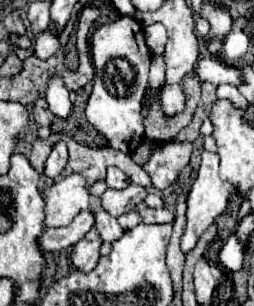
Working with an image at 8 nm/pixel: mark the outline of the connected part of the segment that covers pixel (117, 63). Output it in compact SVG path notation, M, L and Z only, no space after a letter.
M122 16L116 22L100 26L90 40L90 48L94 60L94 90L86 104L86 120L106 136L108 146L122 152L134 152L144 140L140 108L152 60L152 54L144 44L144 30L138 20Z

